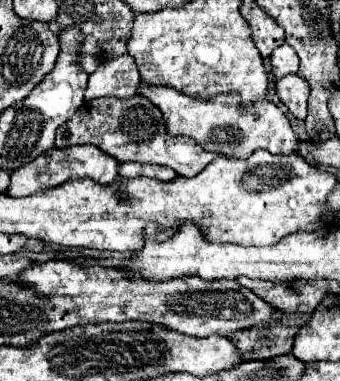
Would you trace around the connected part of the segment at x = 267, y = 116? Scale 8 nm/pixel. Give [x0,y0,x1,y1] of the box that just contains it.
[139,85,297,159]

